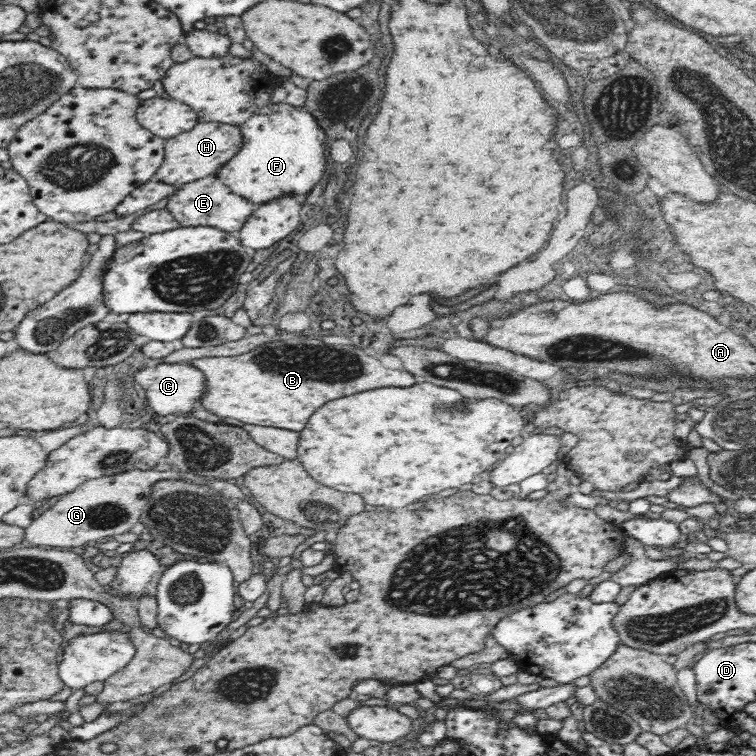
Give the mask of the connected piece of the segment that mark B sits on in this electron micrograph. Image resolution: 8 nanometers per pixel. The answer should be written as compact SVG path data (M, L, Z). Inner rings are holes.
M304 334L290 340L274 340L238 356L200 358L184 362L204 375L203 393L197 400L201 410L222 419L232 418L242 424L270 426L283 430L302 431L308 416L326 404L328 400L350 396L357 392L382 387L407 387L414 384L411 372L385 369L378 359L361 350L357 344L324 344L322 338L310 338Z

